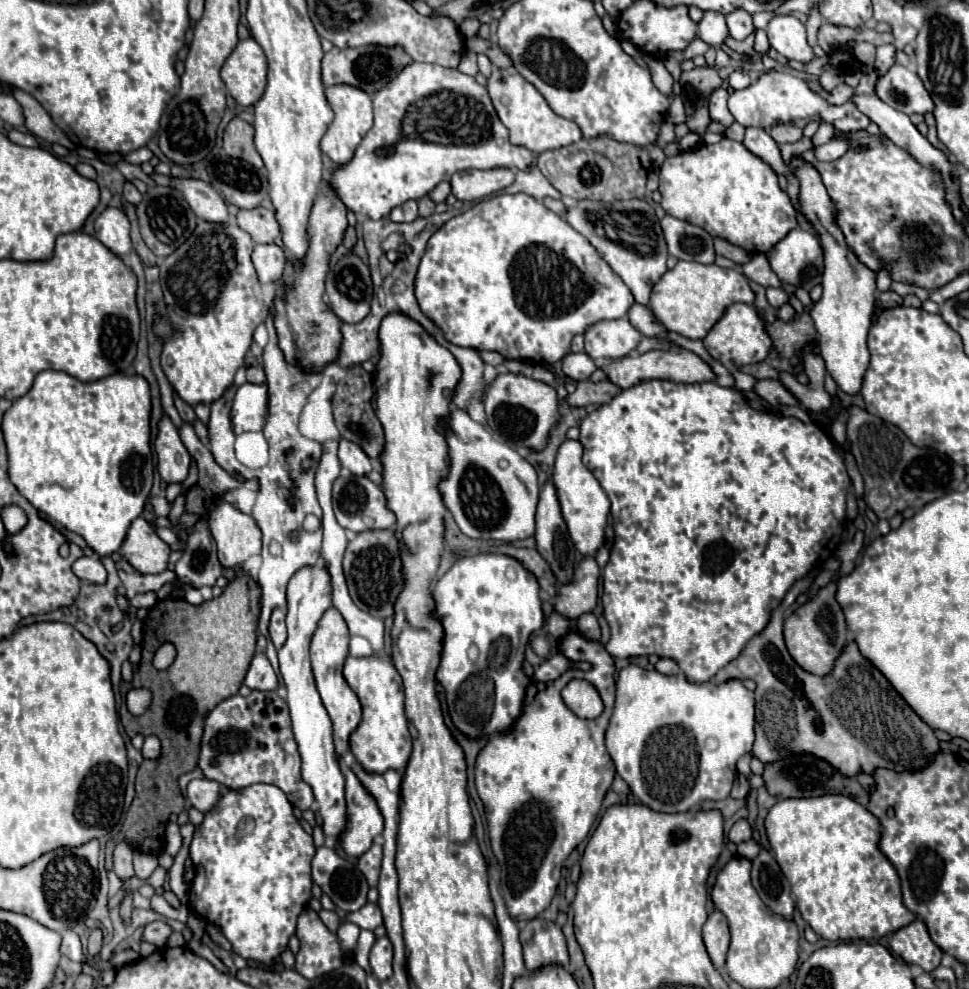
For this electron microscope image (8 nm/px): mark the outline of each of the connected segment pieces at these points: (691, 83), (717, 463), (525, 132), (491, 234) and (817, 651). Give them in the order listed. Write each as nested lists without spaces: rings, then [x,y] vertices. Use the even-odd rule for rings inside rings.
[[[705,66],[705,68],[693,68],[689,72],[681,74],[681,98],[685,104],[687,120],[685,124],[689,126],[691,132],[695,134],[705,134],[711,118],[709,118],[709,96],[713,90],[717,90],[723,84],[719,74]]]
[[[639,382],[627,390],[621,390],[609,404],[603,404],[595,412],[591,412],[581,422],[579,442],[583,444],[583,464],[595,474],[595,478],[605,488],[611,500],[611,516],[621,516],[621,520],[615,520],[615,544],[611,550],[611,560],[603,570],[601,596],[603,616],[611,632],[611,640],[605,648],[615,658],[637,658],[657,654],[659,658],[675,660],[689,682],[709,682],[721,668],[725,668],[731,660],[735,660],[741,654],[741,650],[753,636],[763,632],[773,610],[781,604],[783,596],[793,586],[793,582],[807,576],[817,564],[829,560],[841,542],[841,526],[845,522],[845,498],[851,480],[843,464],[843,456],[837,452],[833,440],[815,424],[805,424],[797,418],[787,418],[775,412],[761,414],[749,408],[743,396],[733,388],[723,388],[717,382]],[[713,542],[727,546],[715,546],[715,554],[705,554]]]
[[[493,68],[493,74],[489,76],[487,90],[489,90],[491,102],[499,114],[499,120],[511,132],[513,144],[529,148],[535,154],[541,154],[545,150],[555,150],[555,148],[575,144],[583,138],[579,126],[567,118],[557,116],[545,102],[545,98],[537,92],[537,88],[533,84],[529,84],[521,74],[509,74],[507,70]]]
[[[497,194],[493,198],[481,200],[479,204],[475,204],[473,208],[453,216],[451,220],[447,220],[431,238],[427,244],[427,252],[421,258],[417,276],[415,276],[415,298],[419,302],[421,312],[435,322],[435,326],[439,326],[445,334],[445,338],[455,344],[455,346],[463,346],[463,348],[473,348],[473,350],[493,350],[499,352],[505,360],[529,360],[541,366],[551,366],[555,362],[559,362],[563,356],[569,354],[571,348],[571,340],[577,334],[585,334],[587,326],[593,326],[595,322],[601,320],[615,320],[615,318],[623,318],[629,310],[629,306],[635,302],[633,294],[627,290],[627,286],[623,284],[623,280],[609,268],[609,264],[603,260],[603,256],[591,246],[591,242],[587,242],[587,238],[583,238],[577,230],[573,230],[563,216],[551,212],[549,208],[545,208],[539,200],[527,196],[527,194]]]
[[[835,582],[827,584],[825,588],[821,588],[817,592],[817,596],[809,604],[797,608],[785,620],[785,644],[789,648],[791,658],[803,670],[807,670],[815,676],[827,676],[833,670],[835,658],[839,658],[839,654],[843,652],[843,646],[849,640],[845,616],[835,600],[835,592],[837,592],[837,584]]]

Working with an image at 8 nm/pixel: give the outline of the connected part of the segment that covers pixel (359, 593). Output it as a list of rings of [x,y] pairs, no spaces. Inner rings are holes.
[[[367,530],[359,532],[347,546],[343,568],[349,584],[349,594],[353,602],[375,618],[393,616],[393,606],[397,596],[403,590],[403,564],[399,554],[399,540],[395,538],[395,530]],[[381,532],[381,534],[367,534]]]

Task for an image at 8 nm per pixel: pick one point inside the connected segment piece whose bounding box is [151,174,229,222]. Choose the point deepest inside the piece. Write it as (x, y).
(208, 205)

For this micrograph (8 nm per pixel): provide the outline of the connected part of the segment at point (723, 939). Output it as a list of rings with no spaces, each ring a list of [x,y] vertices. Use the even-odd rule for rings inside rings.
[[[715,910],[707,918],[707,922],[703,924],[703,942],[707,946],[711,962],[721,970],[725,966],[725,956],[729,950],[729,926],[723,912]]]

